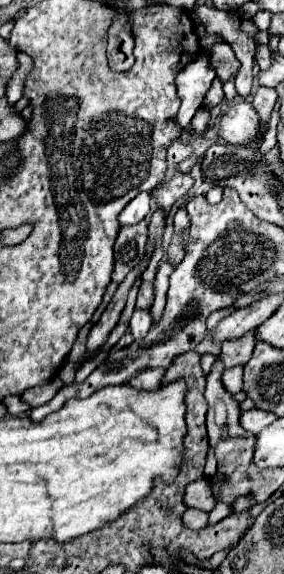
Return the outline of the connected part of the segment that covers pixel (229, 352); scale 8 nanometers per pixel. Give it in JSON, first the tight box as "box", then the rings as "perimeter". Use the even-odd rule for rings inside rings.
{"box":[221,332,255,368],"perimeter":[[[247,332],[245,336],[241,336],[239,340],[229,340],[223,342],[221,346],[221,362],[225,368],[233,368],[233,366],[245,366],[253,354],[255,348],[255,338],[253,332]]]}

